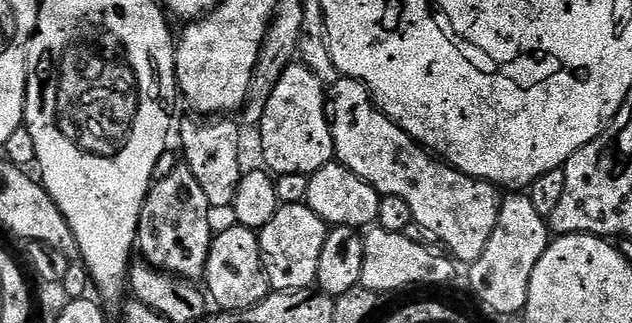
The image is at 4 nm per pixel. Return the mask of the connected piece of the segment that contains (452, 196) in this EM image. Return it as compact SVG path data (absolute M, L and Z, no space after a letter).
M338 77L337 81L328 87L327 98L327 113L333 131L333 153L336 161L355 172L355 176L359 176L367 184L371 184L371 188L375 188L378 194L399 196L399 200L405 201L411 208L414 223L418 227L421 225L427 233L434 234L458 263L470 264L479 260L499 218L502 195L498 187L467 176L448 162L434 157L407 132L403 132L403 128L396 126L387 115L377 109L370 99L368 88L362 82L356 82L354 78Z

